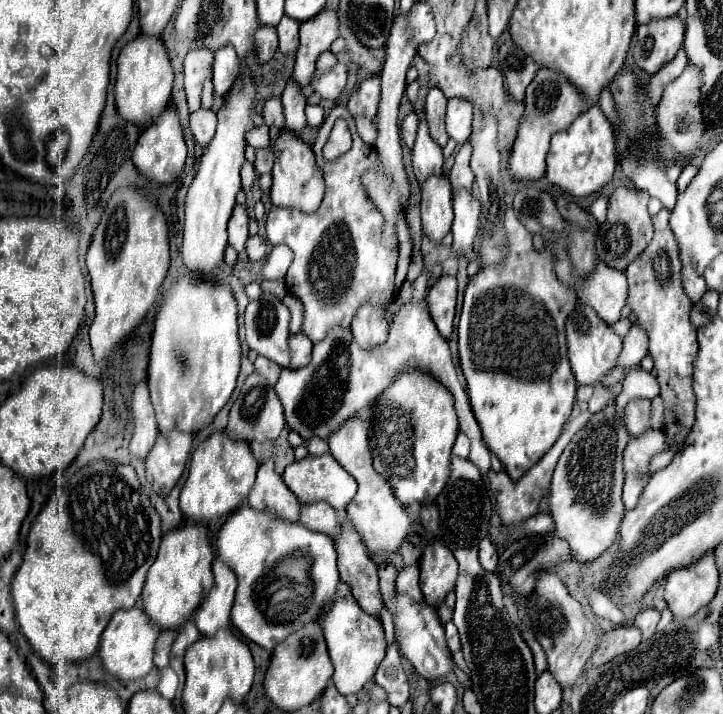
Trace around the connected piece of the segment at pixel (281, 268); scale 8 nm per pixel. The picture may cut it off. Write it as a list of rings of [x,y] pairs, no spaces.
[[[274,246],[272,252],[268,254],[268,258],[264,260],[262,266],[262,276],[266,280],[276,280],[276,282],[284,282],[286,270],[292,262],[292,252],[286,246]]]

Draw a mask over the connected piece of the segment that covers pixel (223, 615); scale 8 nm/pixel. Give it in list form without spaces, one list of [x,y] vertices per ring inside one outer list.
[[[214,560],[214,586],[194,614],[194,622],[202,636],[212,636],[220,628],[230,628],[230,610],[236,594],[236,574],[222,562]]]

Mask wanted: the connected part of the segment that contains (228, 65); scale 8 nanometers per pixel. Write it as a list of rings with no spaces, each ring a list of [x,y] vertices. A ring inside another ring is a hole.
[[[222,46],[214,54],[214,90],[218,94],[228,94],[234,80],[240,74],[240,58],[232,46]]]

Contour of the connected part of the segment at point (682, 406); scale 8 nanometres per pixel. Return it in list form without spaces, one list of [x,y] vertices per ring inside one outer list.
[[[662,208],[652,216],[654,238],[646,250],[626,268],[630,296],[628,304],[636,314],[636,322],[648,330],[650,336],[650,356],[654,358],[654,368],[658,370],[660,398],[664,400],[664,436],[670,448],[676,448],[678,436],[688,436],[694,424],[694,404],[696,396],[692,392],[692,368],[698,354],[696,328],[690,322],[692,302],[682,288],[682,262],[678,256],[676,238],[668,226],[670,210]]]

